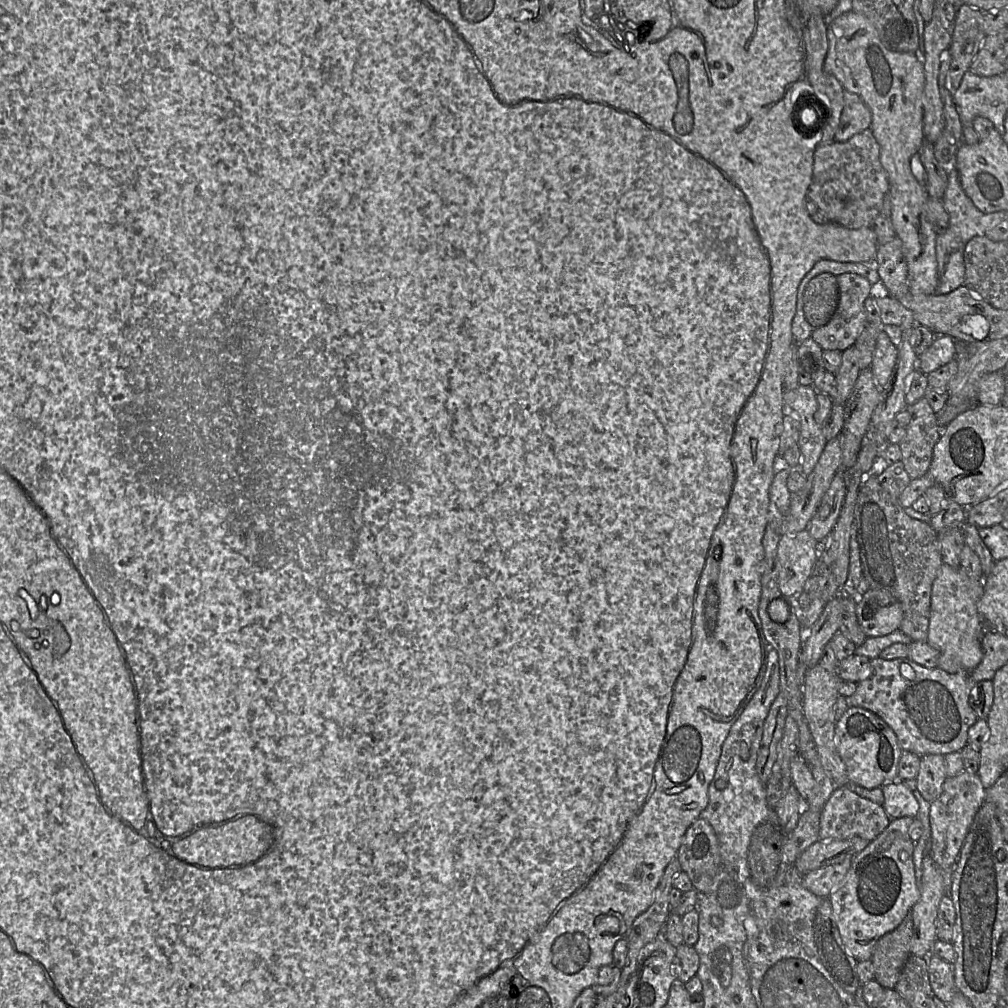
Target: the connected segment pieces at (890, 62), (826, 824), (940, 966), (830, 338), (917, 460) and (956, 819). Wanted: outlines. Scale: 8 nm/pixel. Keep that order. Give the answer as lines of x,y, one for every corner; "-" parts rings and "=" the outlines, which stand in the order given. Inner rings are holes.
853,10
843,13
827,25
828,52
824,70
833,75
844,90
861,97
872,113
870,129
880,146
880,161
889,180
888,195
891,200
893,227
903,243
903,251
908,266
908,286
912,293
936,294
938,285
938,263
936,260
936,238
932,224
925,216
924,204
929,194
911,167
912,158
919,153
924,142
923,92
925,72
921,58
915,53
898,52
883,43
872,22
864,15
=
848,786
837,787
821,812
819,838
846,840
859,837
872,842
887,828
890,821
883,805
859,796
=
936,954
927,958
928,974
931,988
944,1003
949,1004
957,992
952,964
=
843,273
836,276
839,285
839,304
831,320
824,326
816,328
811,338
823,350
839,350
843,352
856,344
856,341
866,322
865,300
871,295
871,283
861,275
=
925,397
906,408
911,414
906,435
900,442
901,462
911,480
920,478
929,470
933,450
941,437
942,431
=
963,770
947,778
942,792
930,804
931,855
941,870
952,870
975,814
985,802
986,789
978,774

